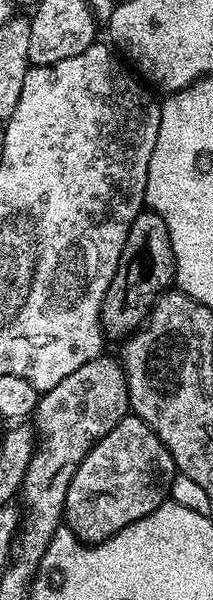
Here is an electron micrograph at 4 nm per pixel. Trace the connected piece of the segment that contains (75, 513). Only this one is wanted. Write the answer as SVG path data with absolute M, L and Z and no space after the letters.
M129 413L122 421L118 421L118 425L114 425L114 429L110 429L110 433L106 433L106 437L96 442L78 465L66 493L63 522L82 543L95 545L106 541L114 533L126 529L134 521L154 513L154 509L163 505L171 496L176 474L176 462L170 449L162 445L162 441L156 436L154 429L146 425L146 421Z

